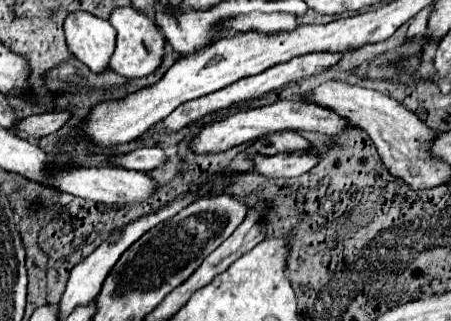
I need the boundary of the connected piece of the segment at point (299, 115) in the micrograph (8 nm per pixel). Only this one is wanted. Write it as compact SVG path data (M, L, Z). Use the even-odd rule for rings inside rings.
M278 100L270 106L242 110L242 112L236 112L236 114L220 120L220 122L212 122L212 124L204 126L190 140L190 150L194 154L216 154L216 152L224 152L228 148L234 148L238 144L254 142L260 136L268 136L268 134L282 132L282 130L312 130L312 132L322 132L326 136L336 136L348 124L350 124L348 120L334 116L334 112L326 112L326 108L318 108L316 104L302 104L302 100Z

